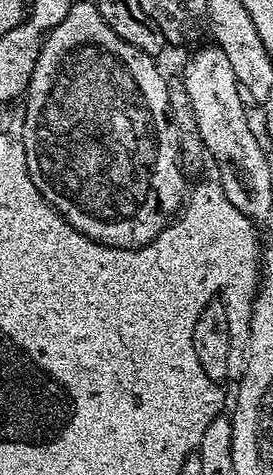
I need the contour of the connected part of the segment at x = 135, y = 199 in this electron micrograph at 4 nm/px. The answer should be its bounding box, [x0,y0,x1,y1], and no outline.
[22,39,186,249]

